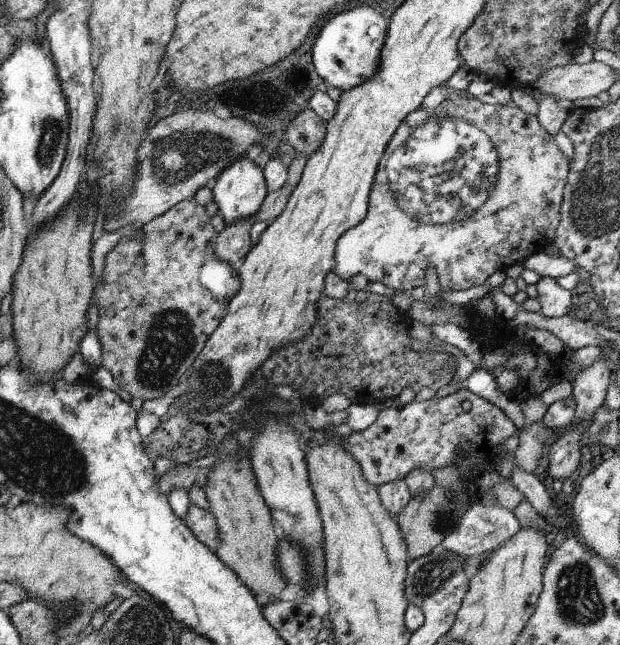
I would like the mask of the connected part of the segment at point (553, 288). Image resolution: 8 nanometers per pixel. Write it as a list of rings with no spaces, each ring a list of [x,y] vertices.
[[[542,276],[537,285],[542,316],[563,317],[572,311],[571,291],[560,286],[555,278]]]

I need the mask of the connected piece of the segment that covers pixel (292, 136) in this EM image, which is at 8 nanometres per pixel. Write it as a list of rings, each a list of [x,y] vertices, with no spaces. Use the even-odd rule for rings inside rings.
[[[310,108],[304,109],[289,123],[284,140],[294,148],[297,154],[308,160],[322,146],[327,123]]]

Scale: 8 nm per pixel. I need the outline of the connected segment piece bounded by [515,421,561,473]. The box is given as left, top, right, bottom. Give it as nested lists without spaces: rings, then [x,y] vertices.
[[[542,421],[535,423],[526,423],[522,430],[515,431],[519,438],[516,448],[517,465],[526,472],[534,473],[538,466],[538,460],[544,452],[546,444],[552,445],[558,441],[561,436],[554,436],[552,430],[548,430]]]

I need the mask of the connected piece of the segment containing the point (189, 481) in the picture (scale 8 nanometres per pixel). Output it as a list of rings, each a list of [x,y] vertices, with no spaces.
[[[182,464],[182,466],[176,466],[174,470],[170,470],[168,474],[164,474],[162,478],[156,478],[158,482],[158,490],[168,496],[168,492],[172,488],[184,488],[186,492],[192,488],[193,485],[197,485],[200,488],[204,488],[208,484],[208,474],[210,474],[211,468],[198,468],[192,467],[189,464]]]

